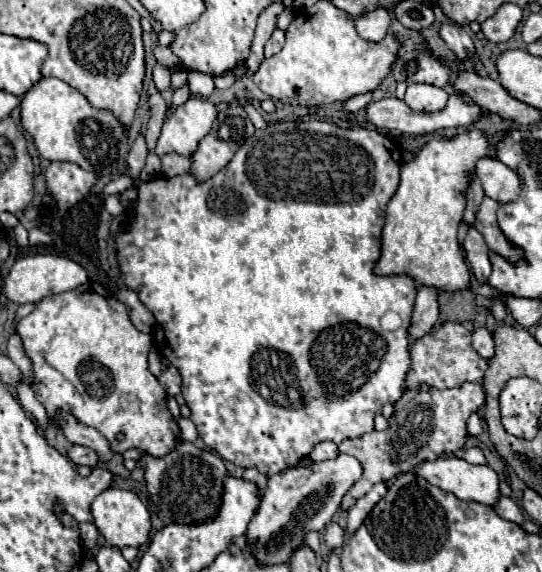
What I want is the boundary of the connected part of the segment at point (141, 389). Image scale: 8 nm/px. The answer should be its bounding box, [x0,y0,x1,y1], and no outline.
[16,282,180,456]

